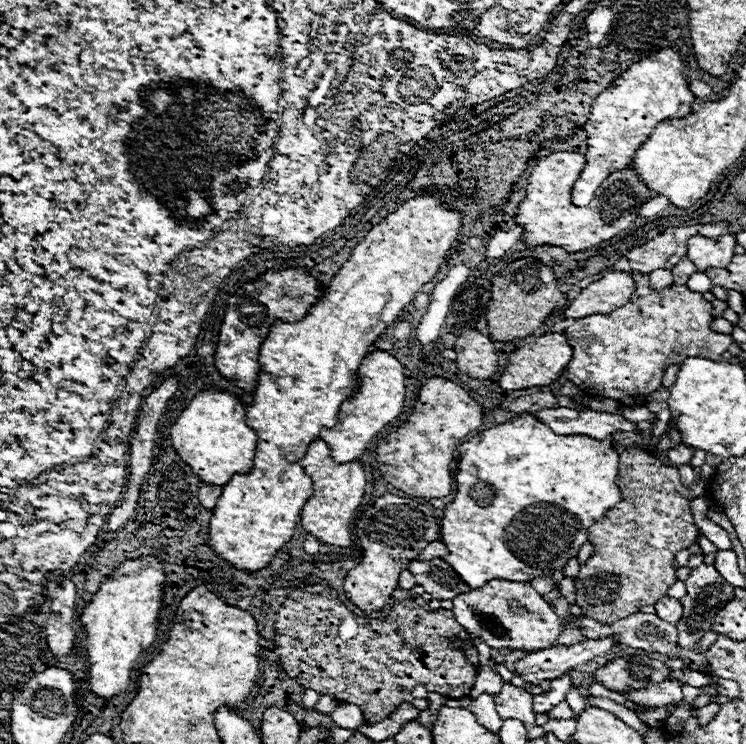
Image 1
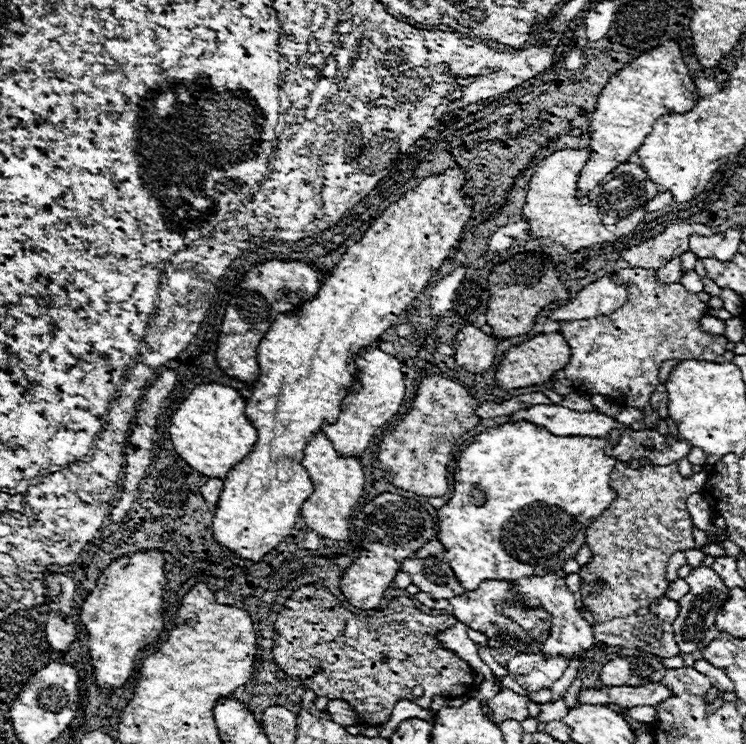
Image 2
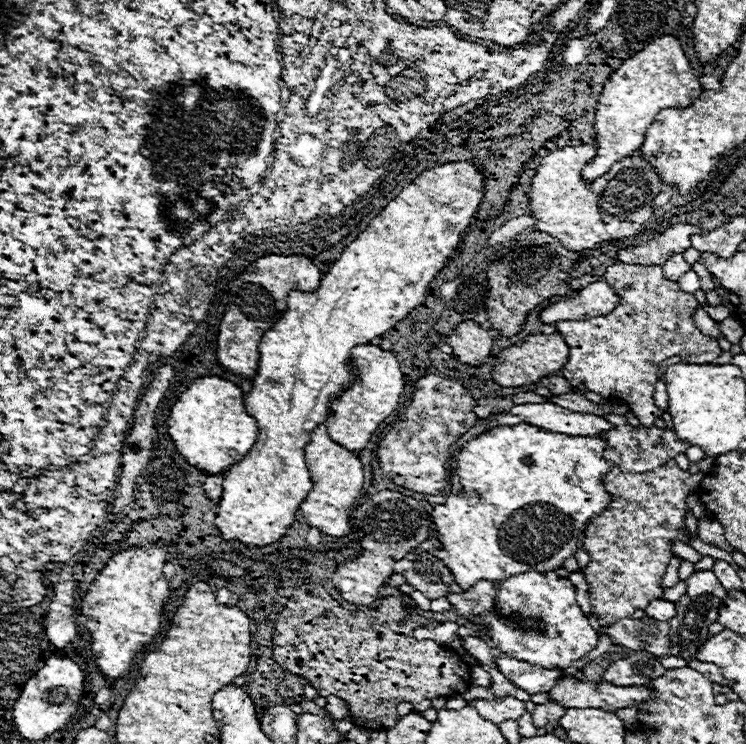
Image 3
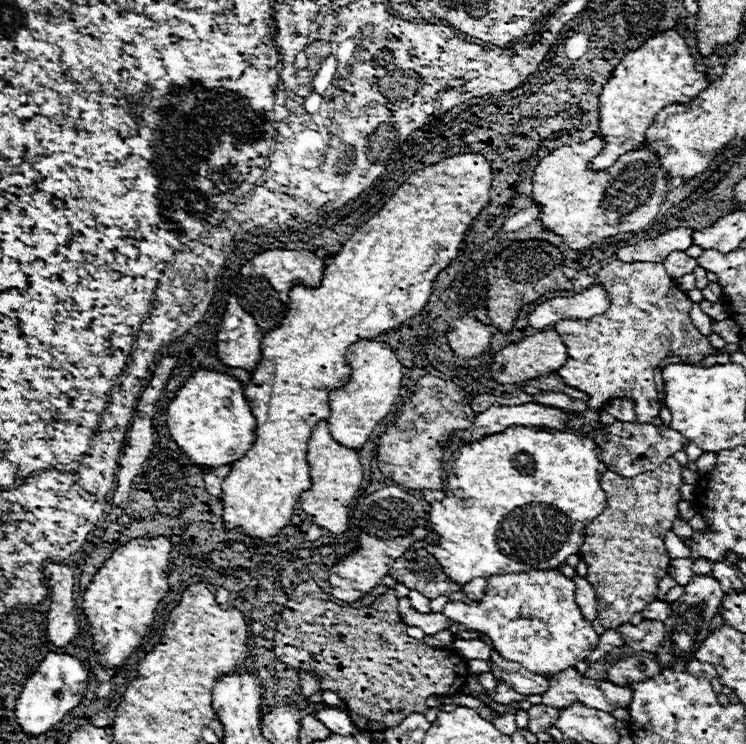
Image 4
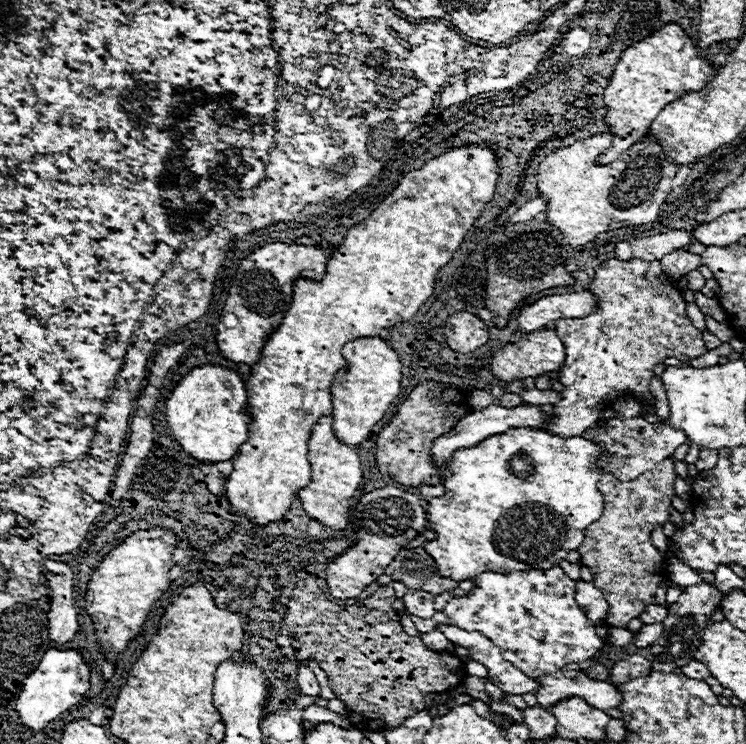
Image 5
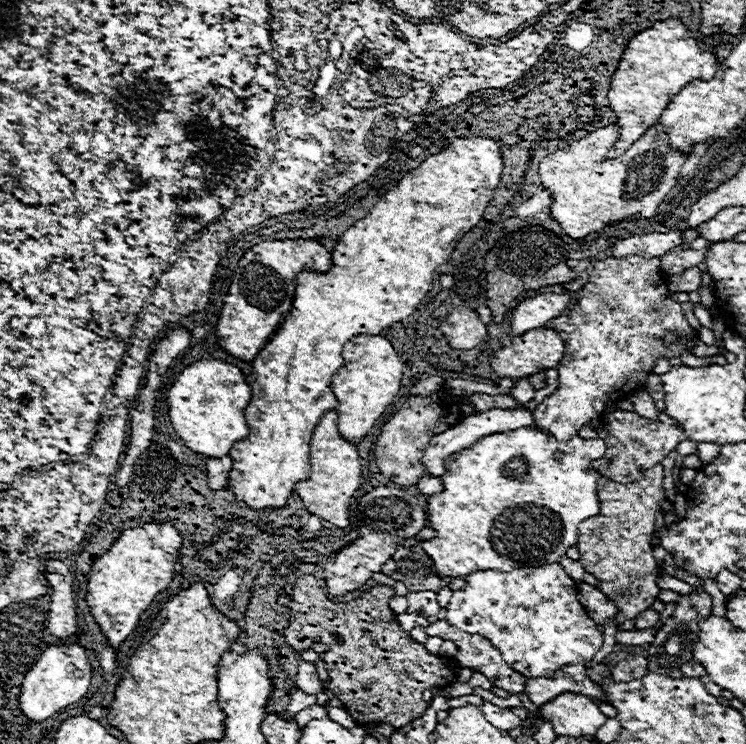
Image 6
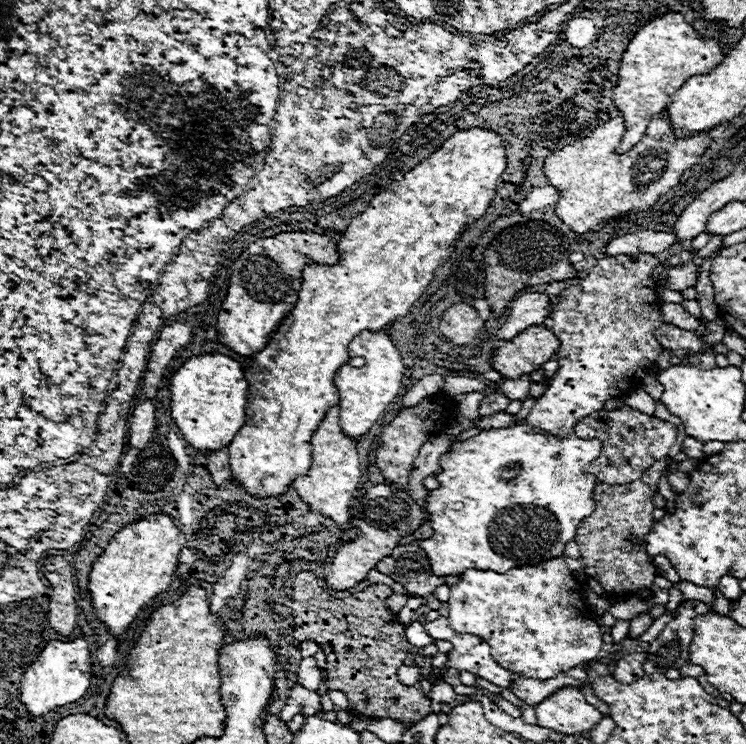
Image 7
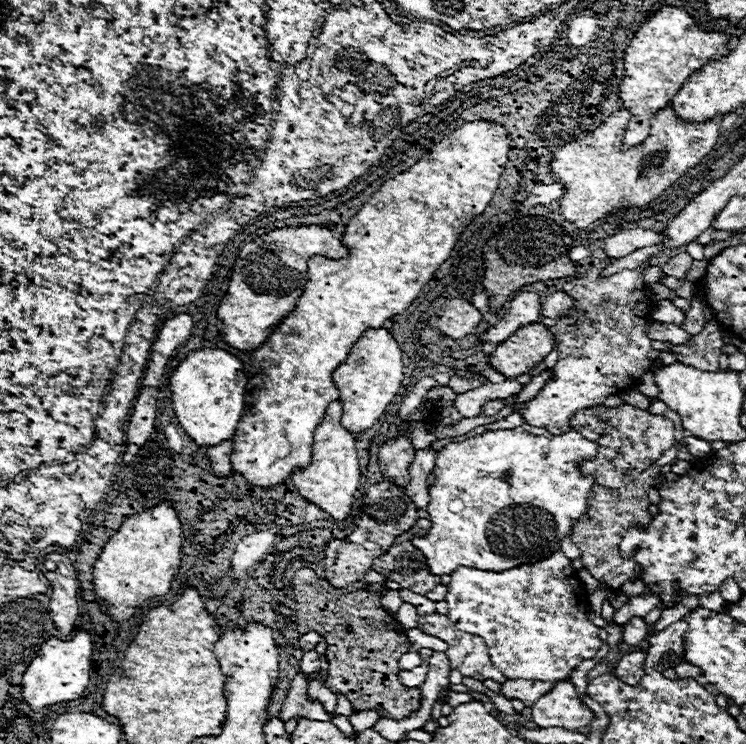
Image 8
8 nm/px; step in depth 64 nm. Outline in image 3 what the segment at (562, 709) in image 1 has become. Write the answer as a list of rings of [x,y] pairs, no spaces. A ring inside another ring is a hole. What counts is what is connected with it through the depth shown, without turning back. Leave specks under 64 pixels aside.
[[[556,702],[538,704],[536,710],[532,712],[534,726],[540,728],[540,726],[546,726],[546,724],[556,724],[564,716],[564,712],[566,712],[566,708],[562,704],[556,704]]]

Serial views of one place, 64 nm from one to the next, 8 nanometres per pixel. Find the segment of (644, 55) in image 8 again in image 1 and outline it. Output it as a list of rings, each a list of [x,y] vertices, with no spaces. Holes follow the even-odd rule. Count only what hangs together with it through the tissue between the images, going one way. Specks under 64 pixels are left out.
[[[664,48],[636,64],[632,64],[620,78],[616,78],[592,104],[590,108],[590,118],[586,120],[586,136],[588,136],[588,152],[586,152],[586,166],[580,172],[580,178],[576,180],[572,188],[572,204],[574,206],[588,206],[590,200],[594,198],[596,188],[612,174],[620,172],[630,166],[634,152],[646,142],[646,138],[652,134],[652,130],[662,122],[670,118],[682,118],[692,112],[694,104],[694,94],[688,90],[688,84],[682,74],[682,62],[678,52],[672,48]]]

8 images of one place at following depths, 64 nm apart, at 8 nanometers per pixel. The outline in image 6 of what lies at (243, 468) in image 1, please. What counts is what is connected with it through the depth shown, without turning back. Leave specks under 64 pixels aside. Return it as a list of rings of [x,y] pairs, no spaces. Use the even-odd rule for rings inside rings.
[[[198,360],[184,368],[168,390],[168,418],[186,448],[206,458],[222,458],[238,440],[248,436],[244,408],[250,396],[240,368],[224,360]]]

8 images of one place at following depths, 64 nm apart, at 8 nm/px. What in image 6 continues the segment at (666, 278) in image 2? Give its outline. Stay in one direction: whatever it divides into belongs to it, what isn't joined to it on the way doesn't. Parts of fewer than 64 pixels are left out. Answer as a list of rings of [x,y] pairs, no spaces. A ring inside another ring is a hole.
[[[680,248],[678,250],[672,250],[672,252],[668,252],[668,254],[664,254],[660,258],[660,262],[662,262],[660,268],[668,276],[680,274],[688,266],[698,266],[706,258],[706,252],[708,252],[708,248],[706,250],[698,250],[698,252],[694,252],[694,250],[680,250]]]

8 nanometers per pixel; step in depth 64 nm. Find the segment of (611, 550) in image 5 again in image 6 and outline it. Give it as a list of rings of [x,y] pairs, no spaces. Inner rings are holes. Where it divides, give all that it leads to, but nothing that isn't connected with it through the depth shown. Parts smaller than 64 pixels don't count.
[[[656,464],[650,472],[644,472],[640,480],[630,484],[618,484],[602,476],[598,480],[598,494],[602,500],[602,512],[598,520],[586,520],[580,528],[580,540],[576,544],[580,550],[578,562],[586,572],[592,572],[598,578],[600,592],[618,608],[618,614],[614,616],[618,626],[650,608],[660,592],[656,584],[660,570],[652,552],[650,536],[654,532],[656,512],[660,510],[660,504],[666,502],[664,466]]]

